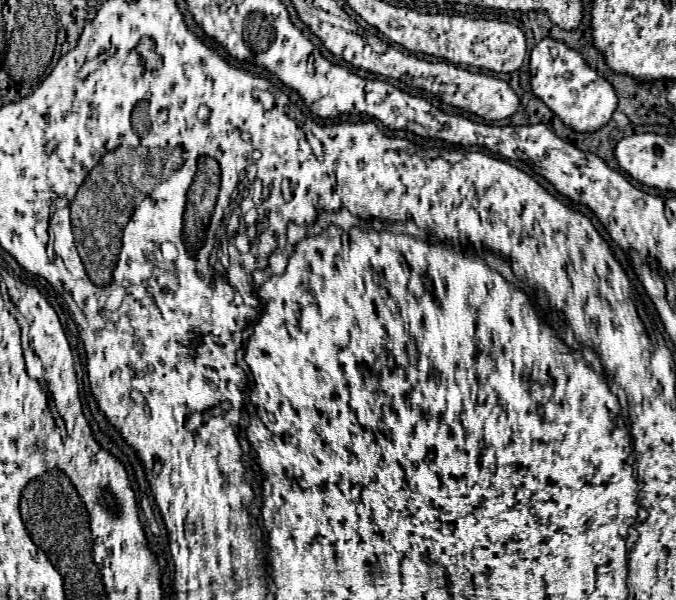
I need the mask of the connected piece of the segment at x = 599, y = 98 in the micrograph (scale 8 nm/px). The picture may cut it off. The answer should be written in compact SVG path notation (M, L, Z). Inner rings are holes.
M553 38L541 40L531 50L531 66L529 66L529 72L531 72L531 90L533 90L533 94L537 98L541 98L547 104L547 108L565 126L569 126L575 132L595 132L595 130L599 130L601 126L605 126L611 120L611 114L617 108L617 96L615 96L613 86L605 78L601 78L593 68L589 68L587 62L581 58L579 52L567 48L563 42L557 42Z

